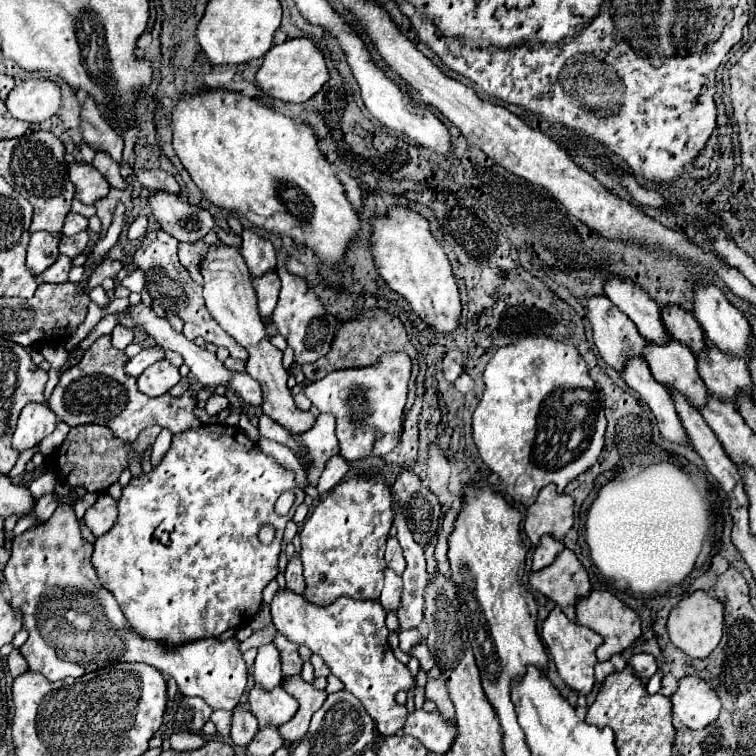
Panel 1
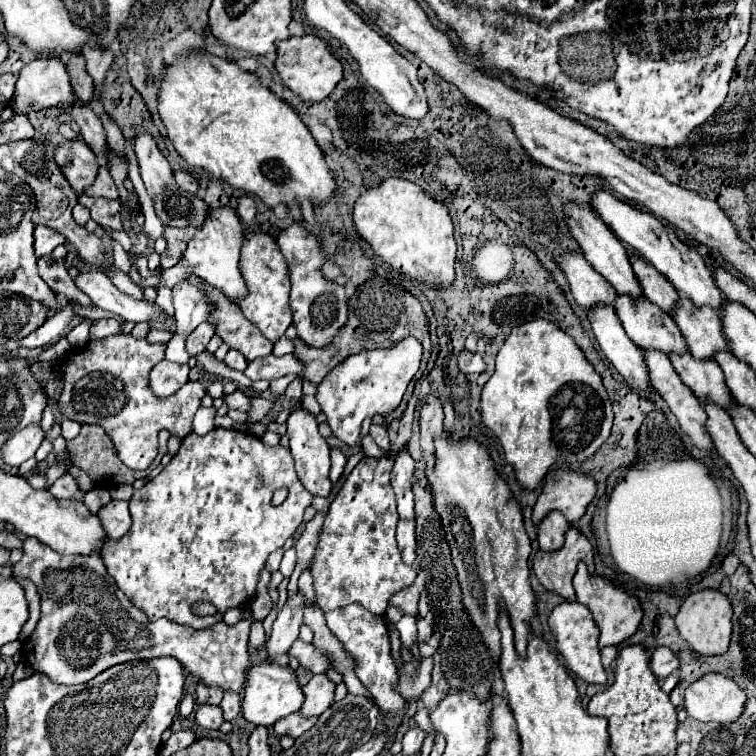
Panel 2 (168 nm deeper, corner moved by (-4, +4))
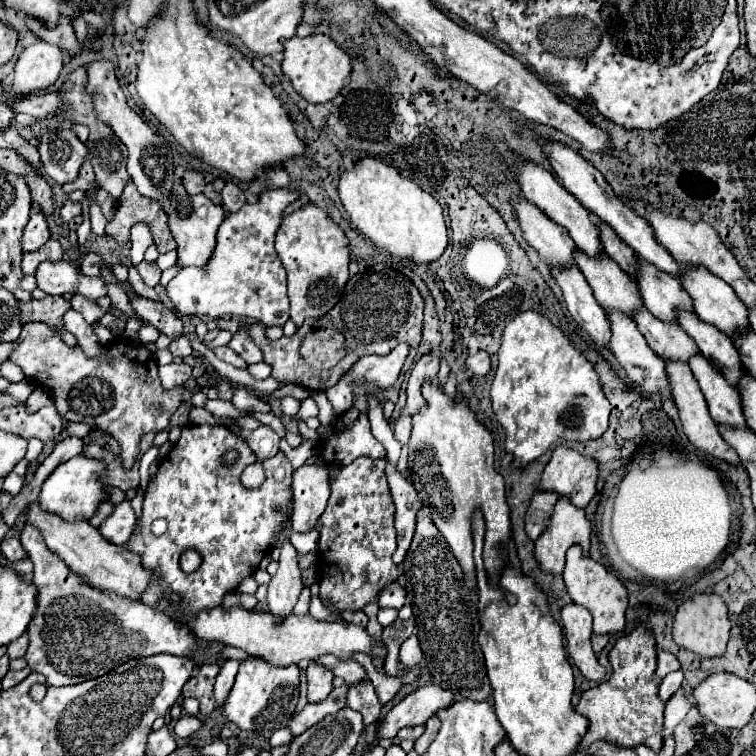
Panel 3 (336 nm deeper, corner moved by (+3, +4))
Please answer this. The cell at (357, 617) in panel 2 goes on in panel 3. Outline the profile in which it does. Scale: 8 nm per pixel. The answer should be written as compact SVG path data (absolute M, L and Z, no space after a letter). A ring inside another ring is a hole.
M312 596L312 598L310 598L310 614L312 614L312 616L318 616L318 620L338 620L338 618L334 618L334 616L326 610L326 606L322 604L322 600L320 600L318 596Z

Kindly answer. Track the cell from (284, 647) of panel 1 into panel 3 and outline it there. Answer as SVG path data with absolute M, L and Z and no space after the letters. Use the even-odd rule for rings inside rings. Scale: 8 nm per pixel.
M322 656L322 660L316 660L316 662L320 662L320 664L324 664L326 668L330 668L330 670L334 672L334 676L340 676L340 678L346 682L346 686L354 686L354 684L358 684L358 682L368 680L366 670L364 670L356 660L346 660L346 662L342 662L342 660L338 660L336 656Z

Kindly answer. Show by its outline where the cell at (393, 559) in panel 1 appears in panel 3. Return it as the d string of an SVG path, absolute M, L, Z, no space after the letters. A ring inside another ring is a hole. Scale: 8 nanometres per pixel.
M386 464L386 478L388 486L396 504L396 532L398 532L398 548L392 556L396 564L400 564L410 548L414 530L416 530L416 514L422 508L418 492L414 484L398 470L396 464Z

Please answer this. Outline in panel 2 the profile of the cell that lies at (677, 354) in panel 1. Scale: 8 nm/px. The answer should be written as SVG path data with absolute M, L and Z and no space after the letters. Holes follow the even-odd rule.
M625 296L617 300L617 316L627 332L627 336L643 350L659 350L665 354L687 354L689 346L677 328L675 320L661 312L661 308L653 308L649 300L641 304L641 308L633 308Z

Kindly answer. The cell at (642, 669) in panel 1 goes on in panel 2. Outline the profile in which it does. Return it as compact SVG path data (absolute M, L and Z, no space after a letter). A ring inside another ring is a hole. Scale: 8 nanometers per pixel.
M657 648L657 650L651 654L649 668L653 670L653 674L655 674L659 680L665 678L665 676L669 676L677 666L679 666L679 660L677 660L677 656L675 656L669 648Z

